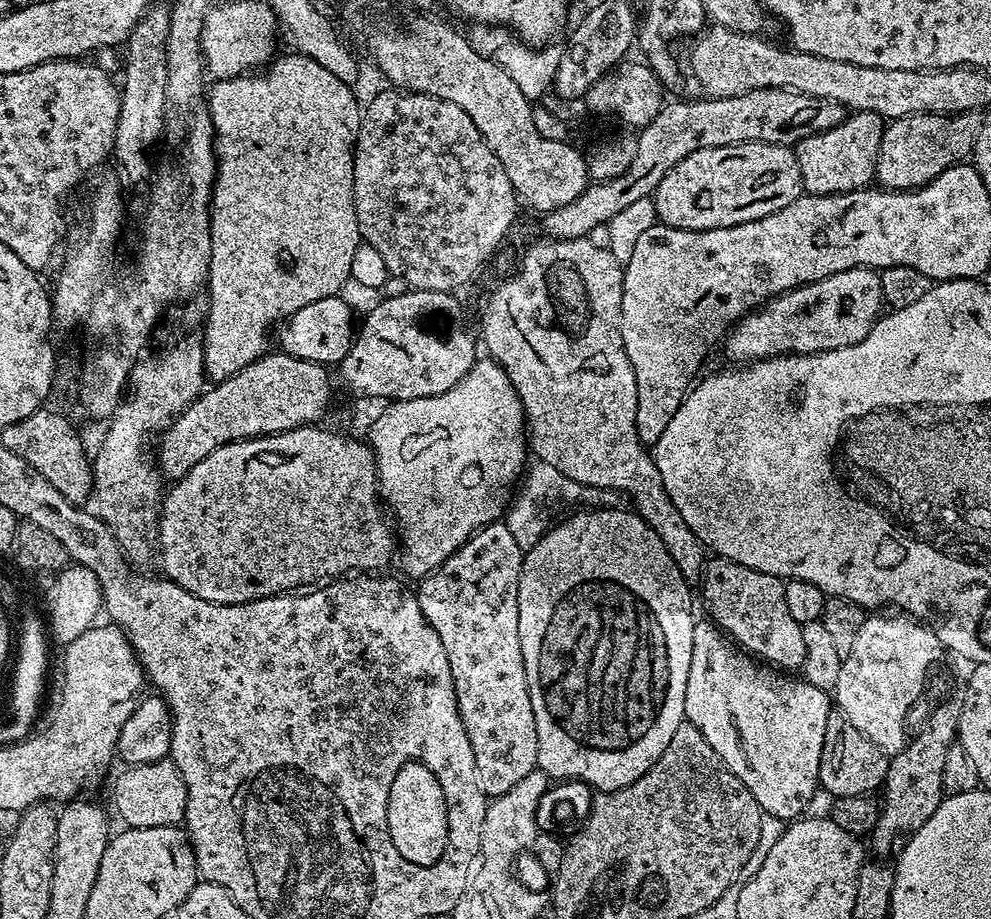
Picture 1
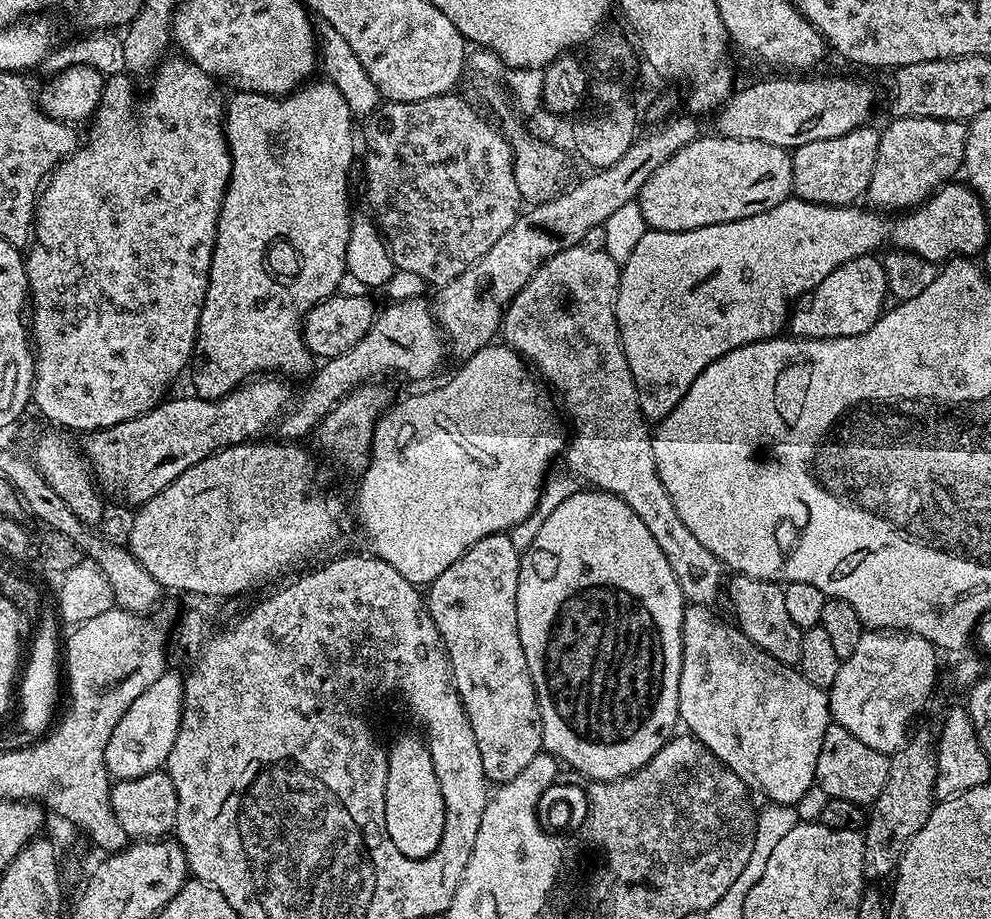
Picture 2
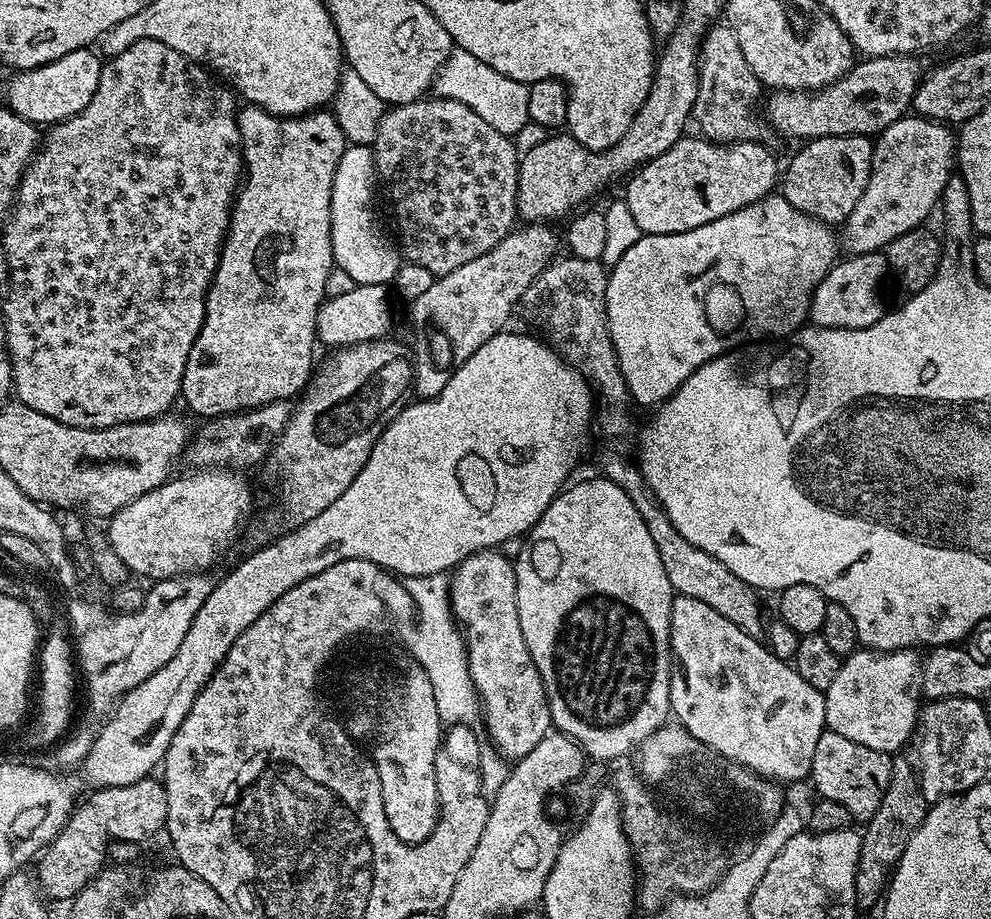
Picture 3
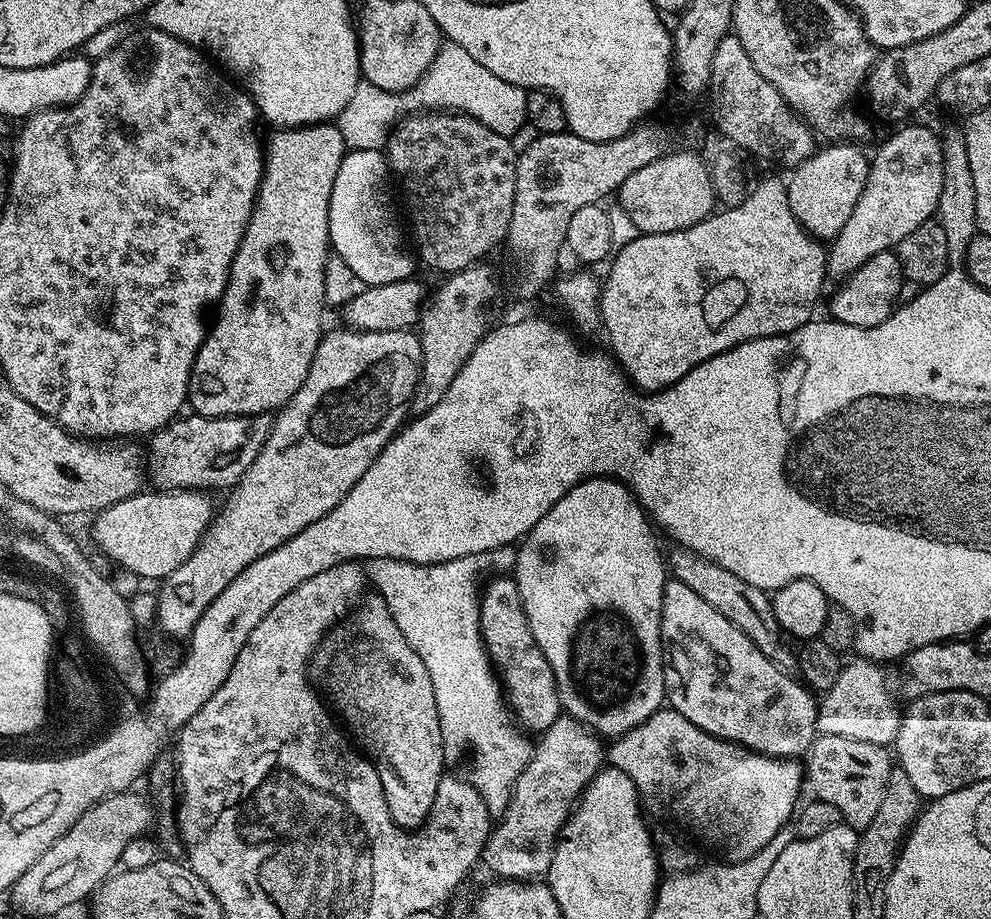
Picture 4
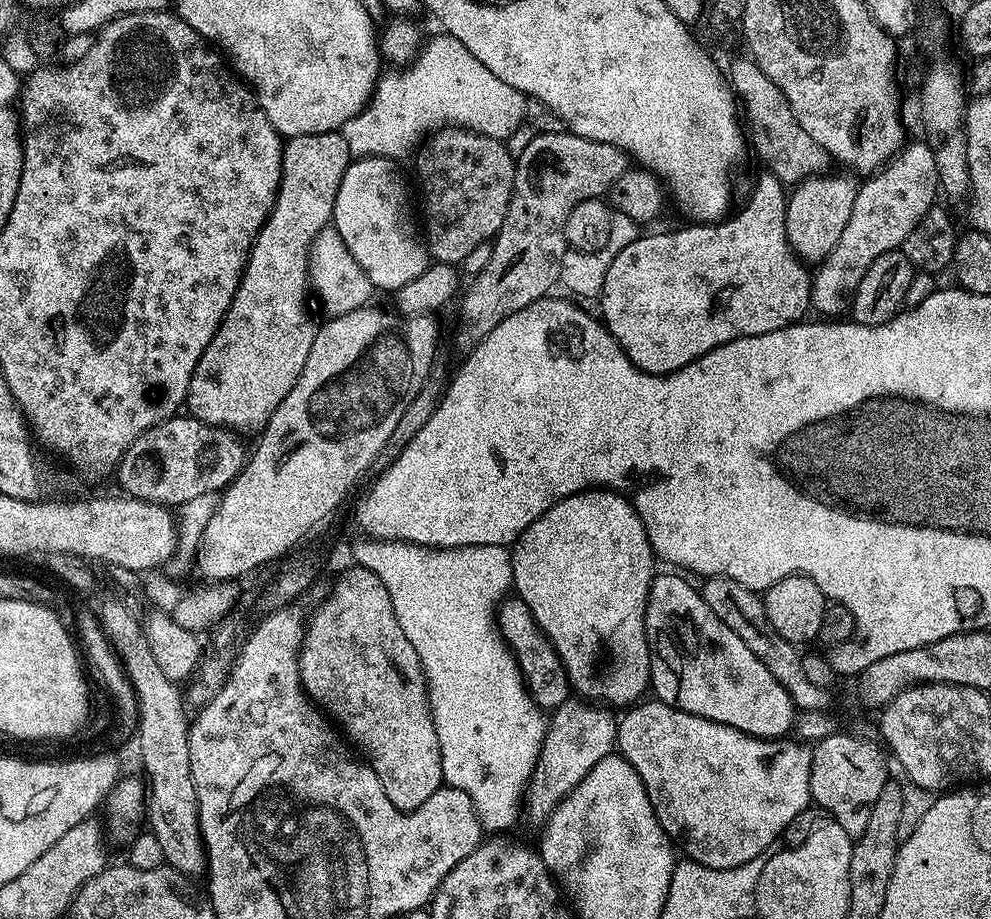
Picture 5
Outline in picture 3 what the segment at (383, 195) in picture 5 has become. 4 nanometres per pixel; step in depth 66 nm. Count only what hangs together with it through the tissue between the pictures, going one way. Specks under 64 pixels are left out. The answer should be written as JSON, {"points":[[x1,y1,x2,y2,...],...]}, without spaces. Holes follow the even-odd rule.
{"points":[[348,144,334,174,334,186,331,194,332,218,332,259,335,267,350,274,353,284,386,284,391,285,392,279,400,272,402,257,395,243,388,241,380,220,376,217,376,188,378,192,378,177,376,175,376,158,367,144]]}

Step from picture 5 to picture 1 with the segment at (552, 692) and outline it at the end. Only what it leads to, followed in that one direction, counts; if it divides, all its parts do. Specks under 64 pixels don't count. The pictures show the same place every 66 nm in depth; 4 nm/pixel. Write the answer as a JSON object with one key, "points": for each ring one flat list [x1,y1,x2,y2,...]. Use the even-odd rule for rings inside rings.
{"points":[[504,522,488,524,484,528,478,528,442,566,438,566,430,575,419,581,420,588,415,589,418,598,418,606,425,618,430,618,430,626,434,626,434,634,442,638,442,646,446,649,446,658,450,658,450,674,454,678,454,694,458,698,458,710,462,718,462,726,466,728,466,738,470,738,470,750,474,750,474,766,478,770,478,786,482,786,485,796,495,798,506,794,510,786,518,786,526,774,530,774,536,767,538,758,538,730,534,726,534,708,530,706,530,690,526,690,526,670,522,662,522,646,518,642,518,582,522,574,522,562,524,554,514,542,513,535]]}

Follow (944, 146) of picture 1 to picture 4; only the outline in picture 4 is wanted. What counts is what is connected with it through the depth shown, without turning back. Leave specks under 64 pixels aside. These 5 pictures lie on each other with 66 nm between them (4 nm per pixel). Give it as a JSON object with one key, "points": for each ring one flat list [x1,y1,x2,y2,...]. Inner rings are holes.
{"points":[[912,123,897,127,900,128,897,132,890,133,881,142,876,157,871,157,862,195,858,197,846,226,838,230,827,249,829,277,850,275,862,266,862,262,868,262,874,254,895,249,906,234,914,234,918,226,935,217,938,194,942,194,940,136,924,124]]}

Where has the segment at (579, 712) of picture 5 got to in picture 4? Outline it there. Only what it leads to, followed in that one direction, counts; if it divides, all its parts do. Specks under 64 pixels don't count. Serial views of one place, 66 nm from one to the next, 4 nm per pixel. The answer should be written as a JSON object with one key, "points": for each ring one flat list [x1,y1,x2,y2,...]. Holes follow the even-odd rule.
{"points":[[567,714,559,716,535,741,530,762,526,762,522,774,518,774,510,802,506,810,499,813,492,835,488,837,482,853,482,864,485,864,496,878,504,882,532,882,547,873,552,852,556,848,556,837,560,835,574,801,605,763,606,748,600,744,603,744,601,737]]}

